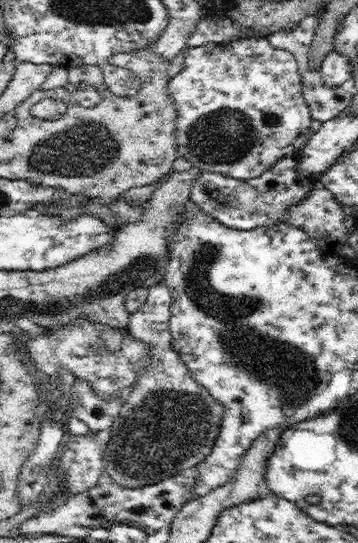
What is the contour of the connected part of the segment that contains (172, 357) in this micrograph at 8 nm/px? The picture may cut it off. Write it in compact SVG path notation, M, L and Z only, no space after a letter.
M164 279L147 289L148 294L144 304L140 305L140 312L133 312L129 316L127 326L132 339L144 343L150 349L147 354L147 363L137 374L133 389L126 394L121 411L112 423L103 451L104 473L122 488L150 486L150 484L162 482L195 468L212 452L216 438L220 434L220 424L224 416L224 405L221 405L206 387L200 385L192 377L190 369L172 347L172 335L169 331L172 299L170 289L165 285Z

